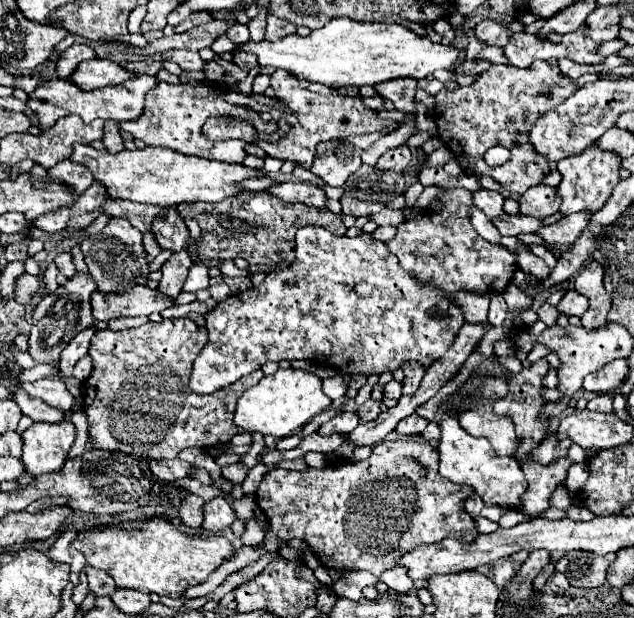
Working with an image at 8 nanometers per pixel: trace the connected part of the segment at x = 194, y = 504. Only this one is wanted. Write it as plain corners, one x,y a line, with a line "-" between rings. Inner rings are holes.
188,492
184,496
184,500
180,502
180,506
178,506
178,514
180,514
182,522
186,526
200,528
202,526
202,506
204,506
204,500
194,496
192,492

